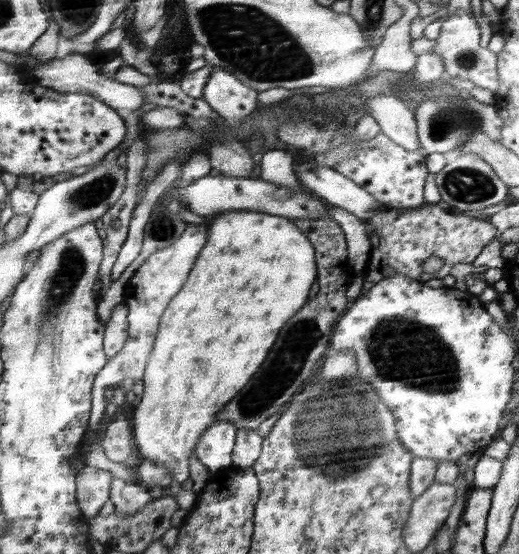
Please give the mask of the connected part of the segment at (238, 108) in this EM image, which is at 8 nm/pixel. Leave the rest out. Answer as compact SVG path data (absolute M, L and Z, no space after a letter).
M213 70L203 88L203 99L208 106L225 118L229 126L239 128L243 118L257 109L259 96L236 76L223 70Z

